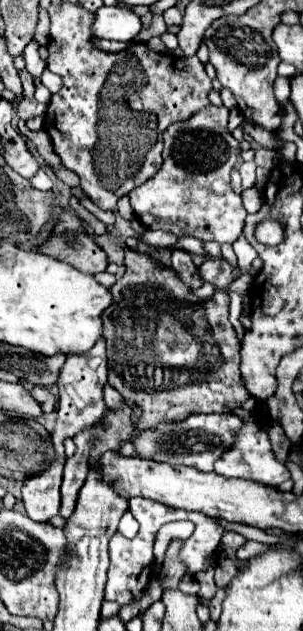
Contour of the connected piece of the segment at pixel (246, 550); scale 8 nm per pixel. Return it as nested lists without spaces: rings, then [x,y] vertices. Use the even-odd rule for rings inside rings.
[[[248,541],[246,545],[242,545],[242,547],[236,551],[236,559],[238,559],[238,561],[246,561],[246,559],[258,555],[260,551],[266,551],[266,549],[268,549],[268,545],[262,545],[262,543],[256,543],[256,541]]]

